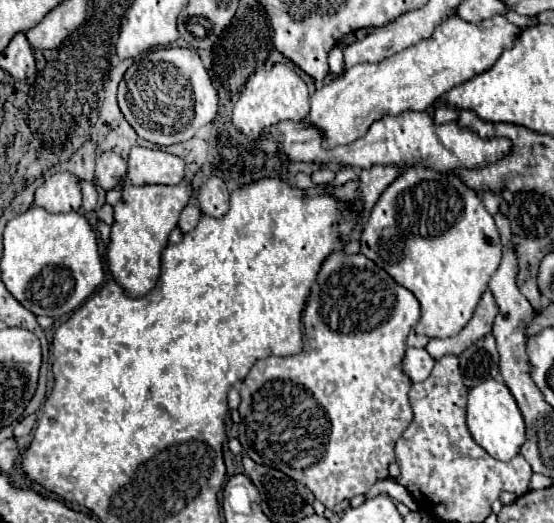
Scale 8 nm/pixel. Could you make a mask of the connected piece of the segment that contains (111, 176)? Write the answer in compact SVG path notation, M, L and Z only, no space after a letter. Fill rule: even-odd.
M103 153L97 157L95 175L105 191L115 189L127 177L127 163L117 153Z

